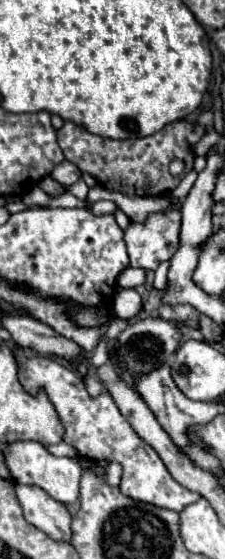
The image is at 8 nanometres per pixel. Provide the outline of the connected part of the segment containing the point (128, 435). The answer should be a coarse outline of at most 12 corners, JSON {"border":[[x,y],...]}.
{"border":[[48,357],[20,363],[80,459],[124,467],[120,491],[172,511],[200,499],[172,479],[102,391]]}

